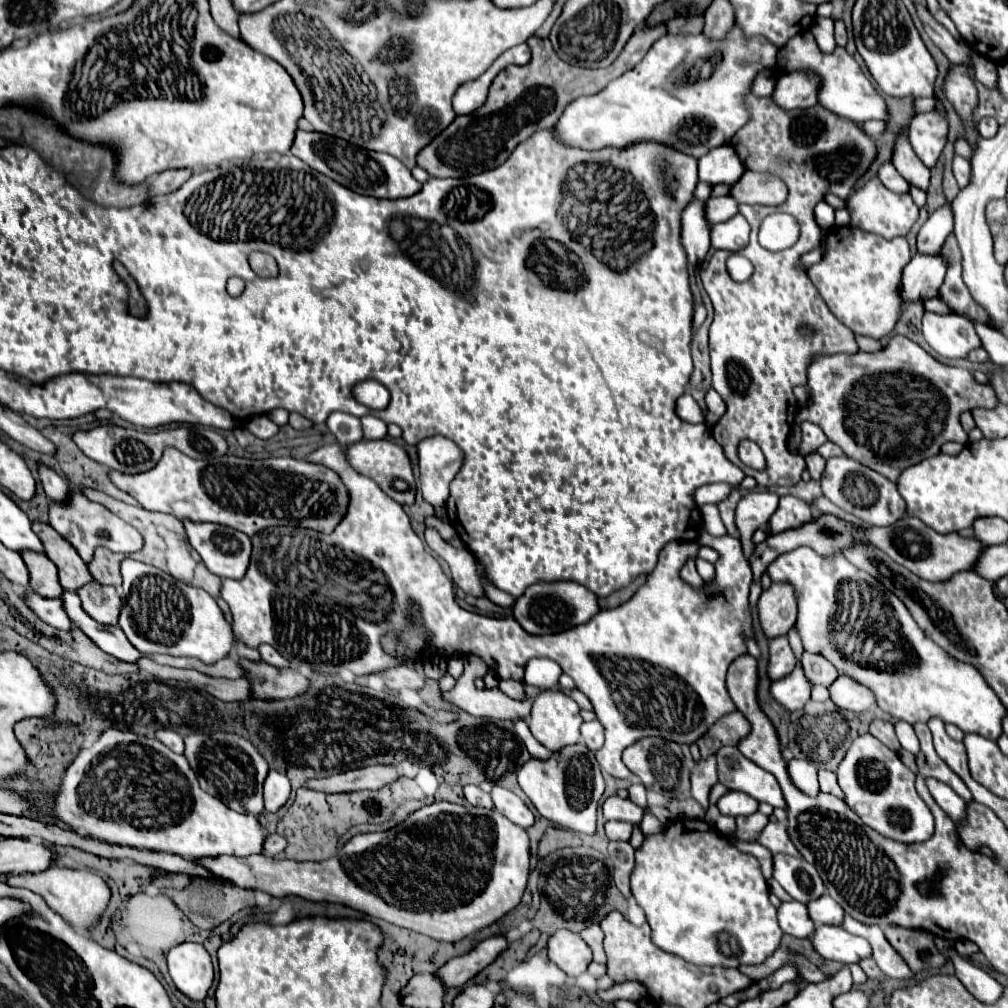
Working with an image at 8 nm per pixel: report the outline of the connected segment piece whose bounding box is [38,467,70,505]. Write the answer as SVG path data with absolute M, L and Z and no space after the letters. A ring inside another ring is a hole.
M44 467L44 471L38 469L38 473L40 473L40 481L42 481L44 491L50 497L50 501L58 503L58 505L68 503L68 499L70 499L68 483L64 483L64 479L60 475L56 475L54 471L48 471L48 467Z

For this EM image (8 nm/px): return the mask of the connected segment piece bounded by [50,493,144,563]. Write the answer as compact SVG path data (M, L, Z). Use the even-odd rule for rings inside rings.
M72 493L72 507L52 507L50 505L50 525L76 549L76 553L80 555L80 559L84 563L90 563L92 551L98 545L106 547L114 553L124 553L124 555L136 553L144 545L142 535L132 525L128 525L120 517L108 513L106 507L100 507L98 503L88 501L80 493Z

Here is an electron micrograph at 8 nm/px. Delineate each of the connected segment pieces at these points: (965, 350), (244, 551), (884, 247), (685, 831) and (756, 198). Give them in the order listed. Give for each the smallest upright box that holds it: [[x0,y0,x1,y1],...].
[[922,313,982,359],[182,519,250,579],[808,227,910,339],[632,819,782,967],[730,171,788,205]]

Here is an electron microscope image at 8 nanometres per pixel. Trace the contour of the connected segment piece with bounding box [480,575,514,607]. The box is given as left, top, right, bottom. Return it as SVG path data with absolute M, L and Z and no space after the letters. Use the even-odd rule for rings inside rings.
M480 575L480 579L482 579L484 591L486 591L486 597L488 597L492 603L496 603L496 605L500 605L500 607L512 607L512 605L514 605L514 597L512 597L512 595L508 595L508 593L496 589L486 577Z

